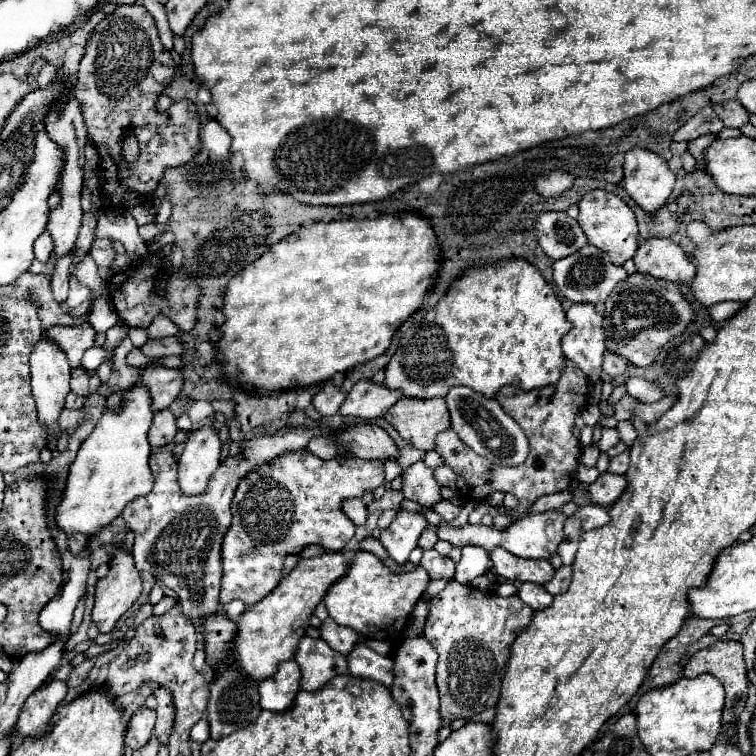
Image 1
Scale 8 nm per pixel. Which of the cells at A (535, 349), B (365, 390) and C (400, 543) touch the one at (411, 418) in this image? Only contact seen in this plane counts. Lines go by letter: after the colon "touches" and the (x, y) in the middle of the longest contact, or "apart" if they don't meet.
A: touches (422, 399)
B: touches (390, 407)
C: apart

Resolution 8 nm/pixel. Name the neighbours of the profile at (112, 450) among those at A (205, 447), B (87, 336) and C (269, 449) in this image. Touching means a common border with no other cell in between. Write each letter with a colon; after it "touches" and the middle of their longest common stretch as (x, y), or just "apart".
A: apart
B: apart
C: touches (148, 490)

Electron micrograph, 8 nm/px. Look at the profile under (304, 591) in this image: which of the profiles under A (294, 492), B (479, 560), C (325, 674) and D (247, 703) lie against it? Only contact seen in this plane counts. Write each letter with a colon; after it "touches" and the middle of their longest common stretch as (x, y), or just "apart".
A: touches (265, 595)
B: apart
C: touches (297, 645)
D: touches (237, 661)

